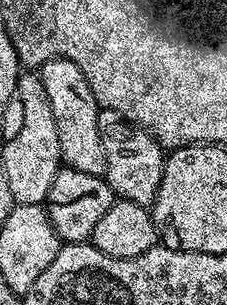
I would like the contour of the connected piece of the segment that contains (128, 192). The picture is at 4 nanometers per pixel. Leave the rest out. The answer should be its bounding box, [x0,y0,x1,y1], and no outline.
[99,109,166,207]

